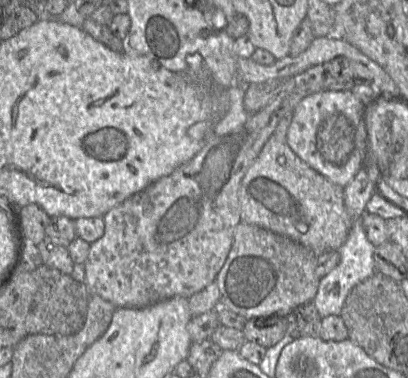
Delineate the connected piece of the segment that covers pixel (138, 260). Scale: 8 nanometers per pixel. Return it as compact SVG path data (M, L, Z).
M336 57L329 62L325 62L309 68L301 74L293 76L286 80L285 85L281 91L259 112L250 115L248 121L235 132L217 136L215 134L209 135L203 148L189 161L178 166L171 174L163 176L151 183L144 190L127 198L120 204L109 210L104 217L104 234L96 241L90 244L89 254L85 261L85 285L89 294L97 294L104 300L109 301L115 308L144 308L154 305L161 301L182 296L189 298L193 294L201 291L210 283L216 280L217 274L223 267L229 251L231 249L235 228L241 222L241 209L239 203L239 188L243 177L245 176L248 168L253 164L262 147L270 136L274 133L279 121L285 116L292 114L296 106L305 97L323 91L342 91L351 90L357 84L357 80L352 75L352 64L344 57Z

